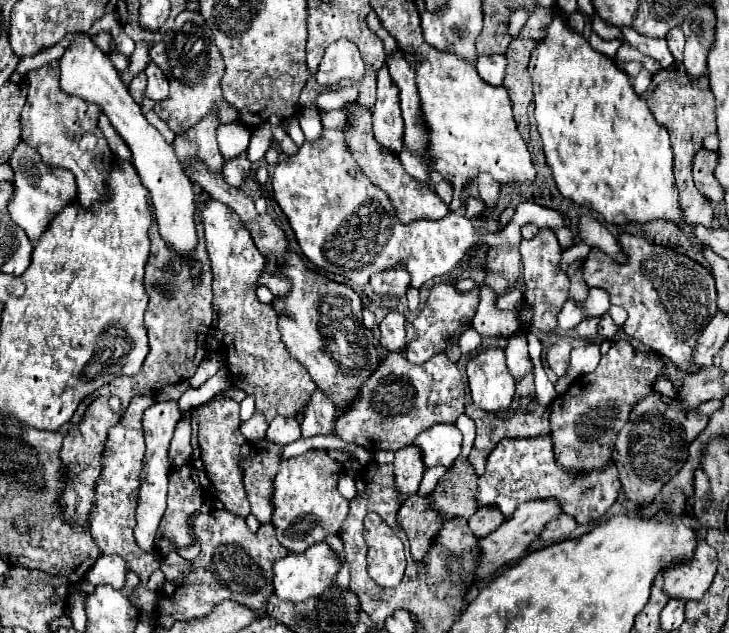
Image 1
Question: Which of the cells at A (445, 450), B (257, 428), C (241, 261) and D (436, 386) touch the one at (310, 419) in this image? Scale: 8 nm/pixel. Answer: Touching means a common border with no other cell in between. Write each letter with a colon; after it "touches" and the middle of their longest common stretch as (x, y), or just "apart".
A: apart
B: apart
C: touches (306, 404)
D: touches (333, 424)

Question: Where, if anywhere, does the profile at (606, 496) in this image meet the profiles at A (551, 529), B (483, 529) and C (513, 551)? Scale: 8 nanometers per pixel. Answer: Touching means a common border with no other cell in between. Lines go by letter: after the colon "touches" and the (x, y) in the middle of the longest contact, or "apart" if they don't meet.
A: touches (571, 517)
B: touches (495, 510)
C: touches (537, 500)

